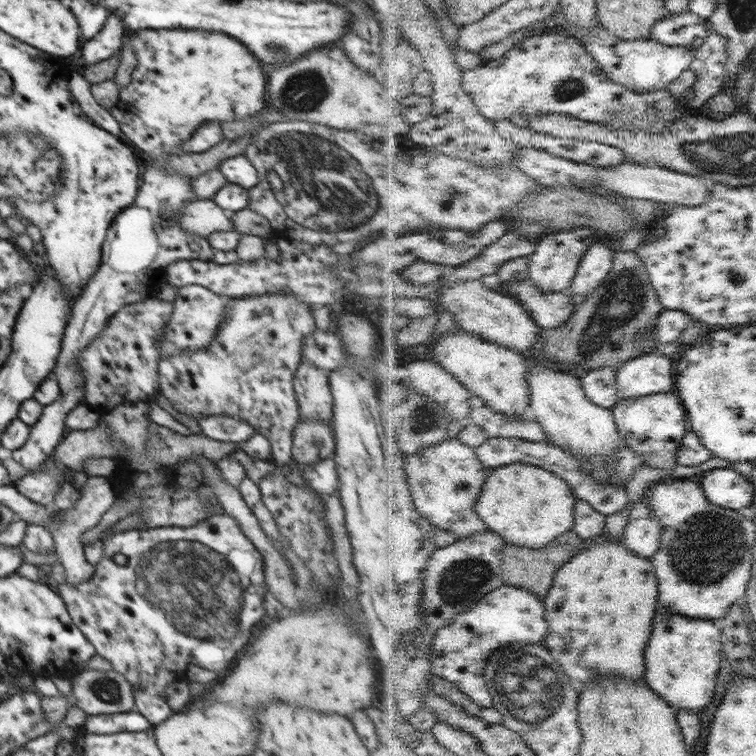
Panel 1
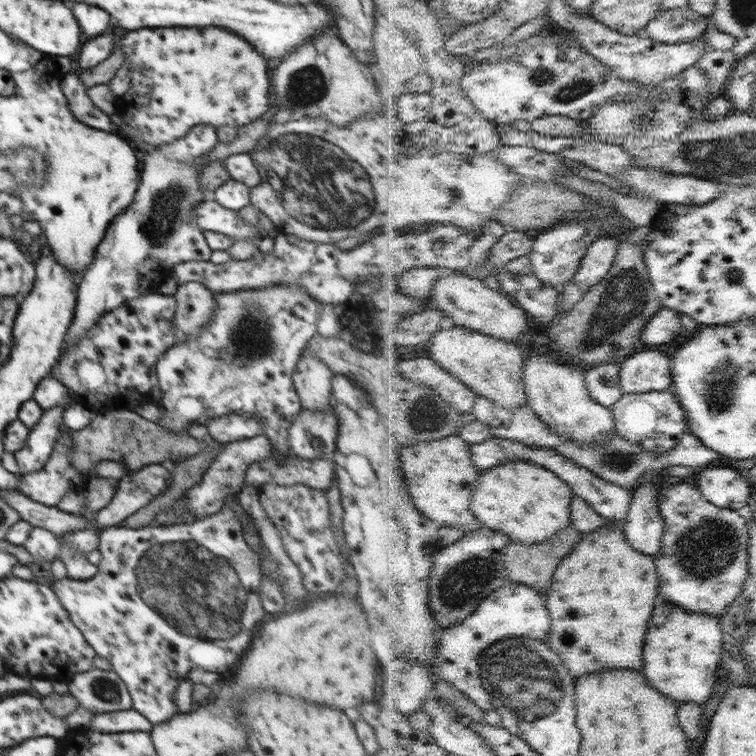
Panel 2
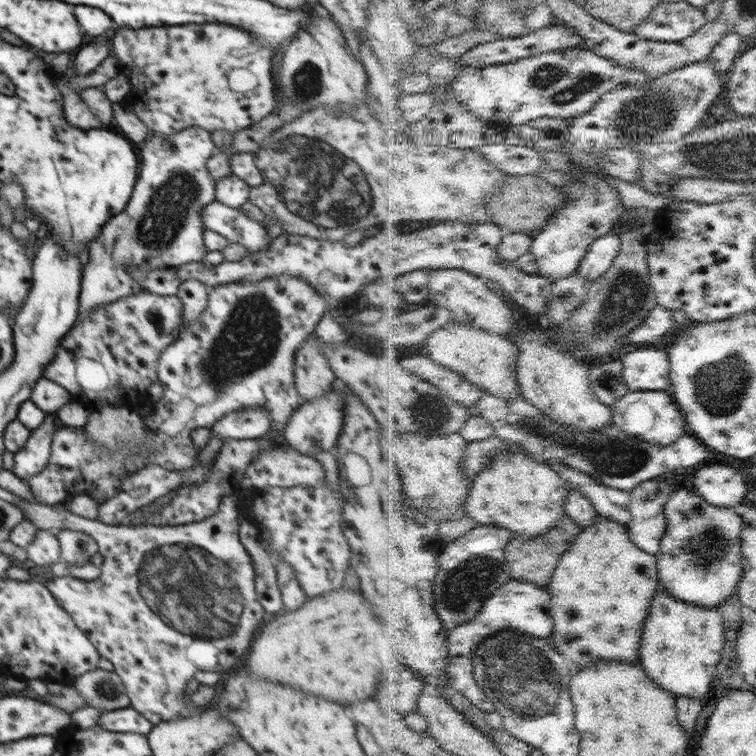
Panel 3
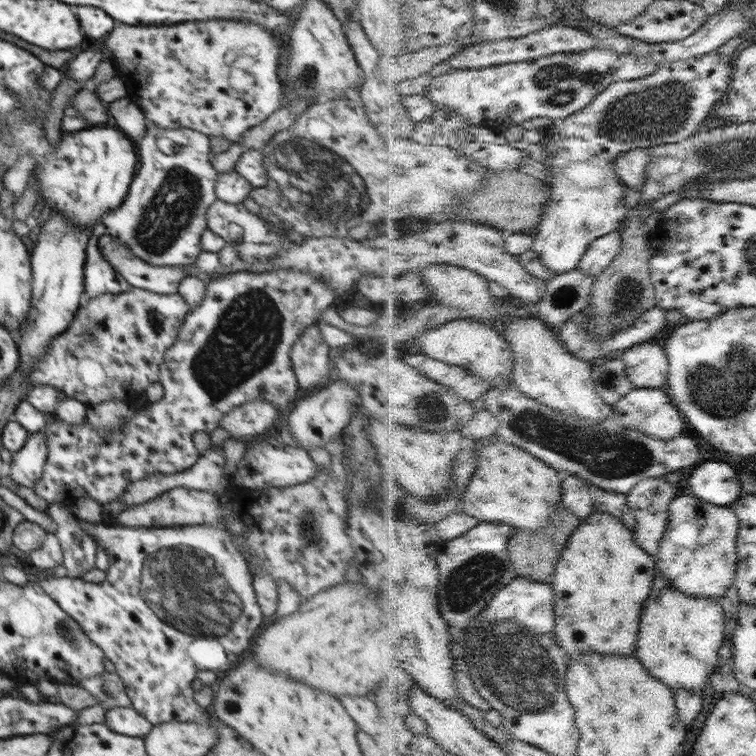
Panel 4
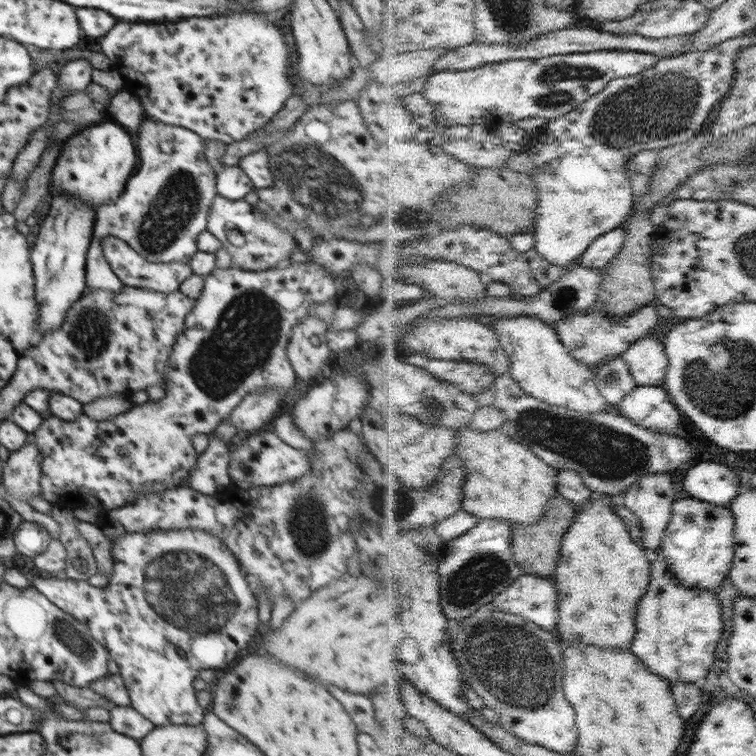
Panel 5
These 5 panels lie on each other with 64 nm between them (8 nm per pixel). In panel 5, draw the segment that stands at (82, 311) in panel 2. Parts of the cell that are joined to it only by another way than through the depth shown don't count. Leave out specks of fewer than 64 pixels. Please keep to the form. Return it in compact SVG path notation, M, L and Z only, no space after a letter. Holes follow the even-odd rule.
M143 116L142 125L135 136L135 148L138 148L140 169L130 176L124 192L116 201L96 208L92 240L87 252L85 281L89 290L108 290L118 292L125 284L112 272L104 256L101 240L113 236L123 240L148 262L170 262L180 260L188 262L198 251L197 238L207 228L207 219L212 201L216 198L216 172L206 160L204 139L190 130L166 125L154 120L151 116Z

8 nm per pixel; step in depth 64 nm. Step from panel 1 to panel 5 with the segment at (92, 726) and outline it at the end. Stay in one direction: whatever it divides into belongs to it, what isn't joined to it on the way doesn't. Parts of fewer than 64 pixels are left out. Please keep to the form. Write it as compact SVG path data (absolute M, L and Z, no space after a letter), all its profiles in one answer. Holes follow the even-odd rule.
M114 706L109 710L109 724L118 734L140 741L154 730L155 724L131 706Z

